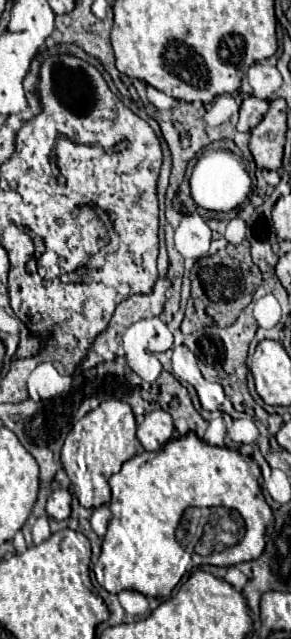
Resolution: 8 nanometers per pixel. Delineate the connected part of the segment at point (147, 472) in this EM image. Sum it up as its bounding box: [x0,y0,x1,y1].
[93,432,274,598]

